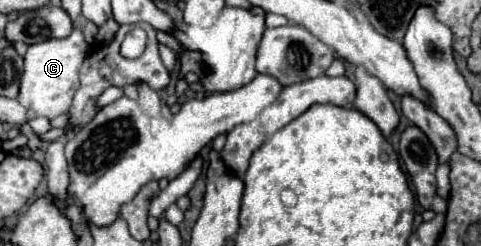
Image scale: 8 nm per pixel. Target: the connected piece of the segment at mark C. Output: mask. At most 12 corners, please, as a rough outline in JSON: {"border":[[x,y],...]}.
{"border":[[80,29],[30,45],[18,101],[28,119],[70,109],[88,43]]}

